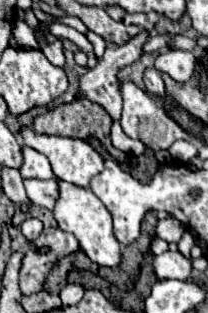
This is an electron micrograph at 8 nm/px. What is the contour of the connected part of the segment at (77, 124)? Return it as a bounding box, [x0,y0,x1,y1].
[33,98,127,162]

